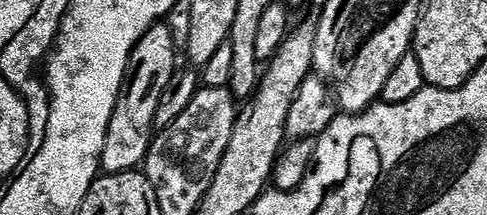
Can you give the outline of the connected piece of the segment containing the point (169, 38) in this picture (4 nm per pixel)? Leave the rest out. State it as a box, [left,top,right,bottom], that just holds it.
[101,22,177,175]

